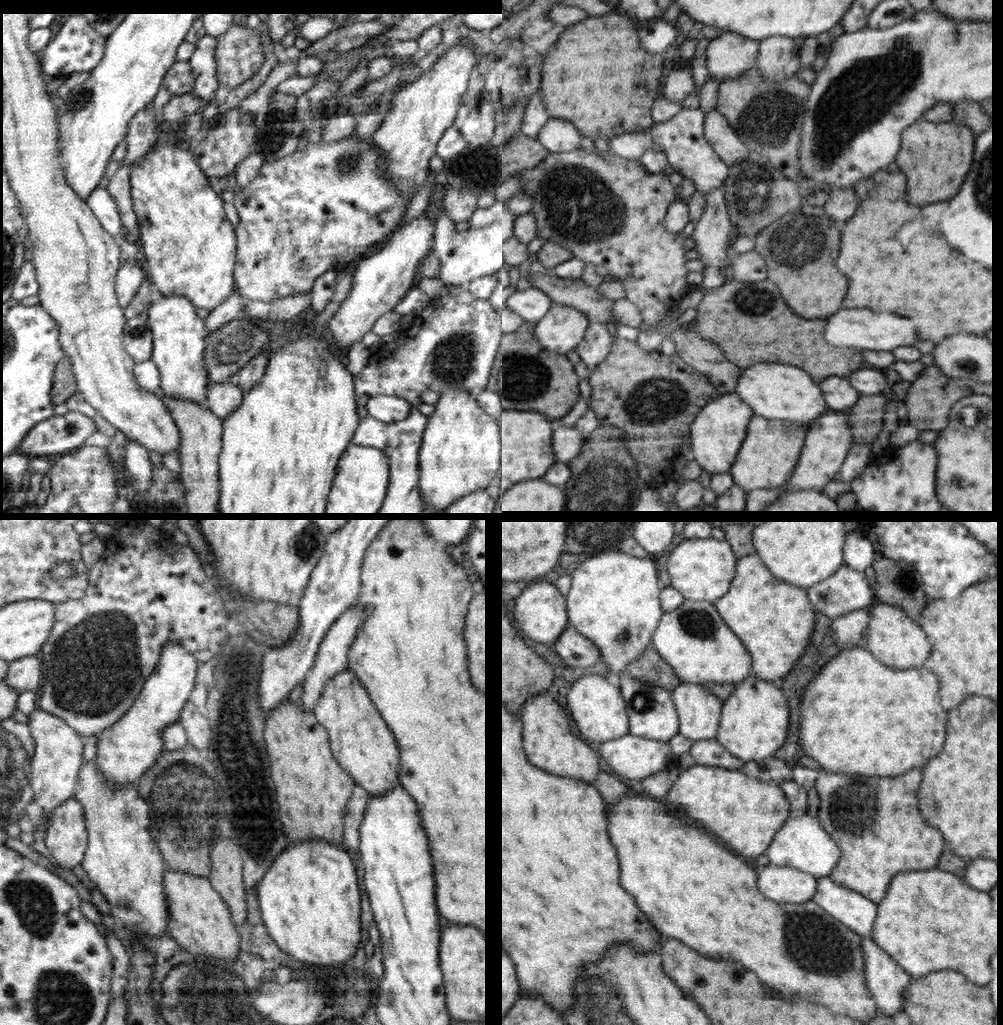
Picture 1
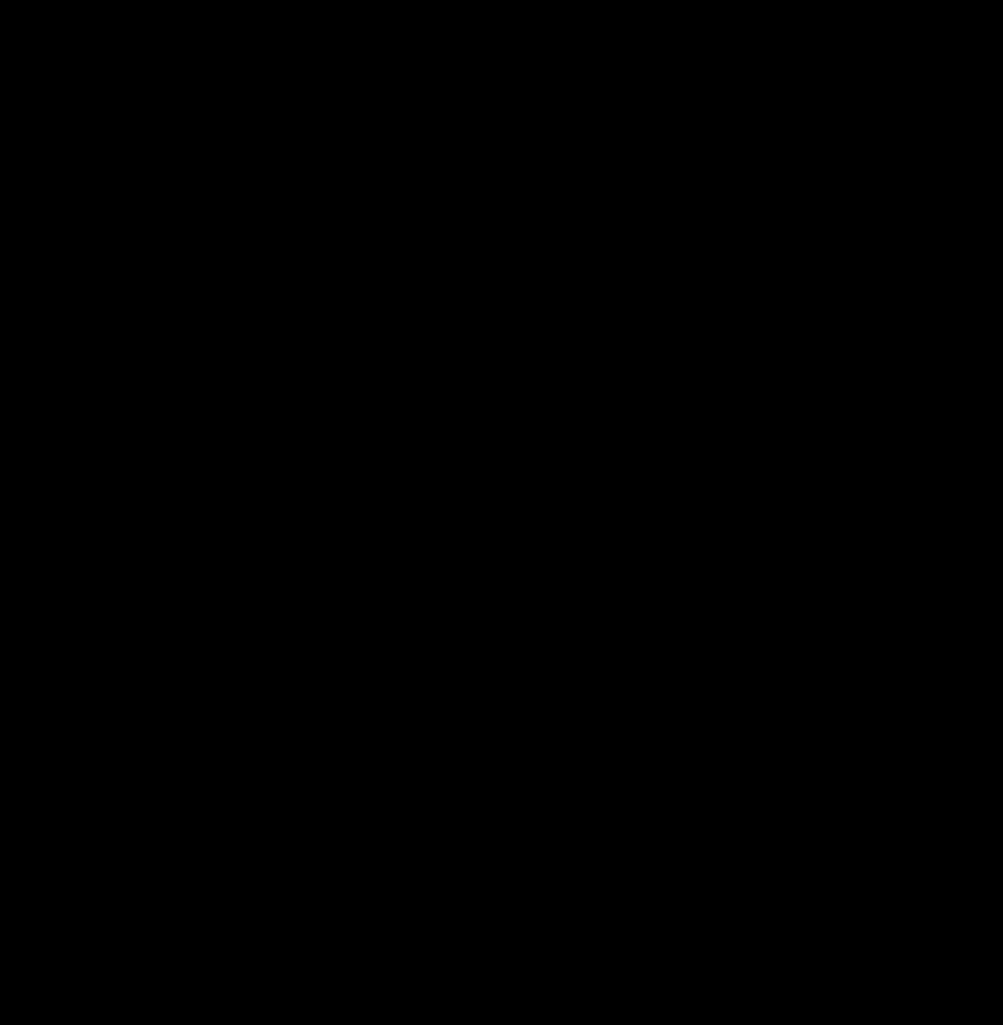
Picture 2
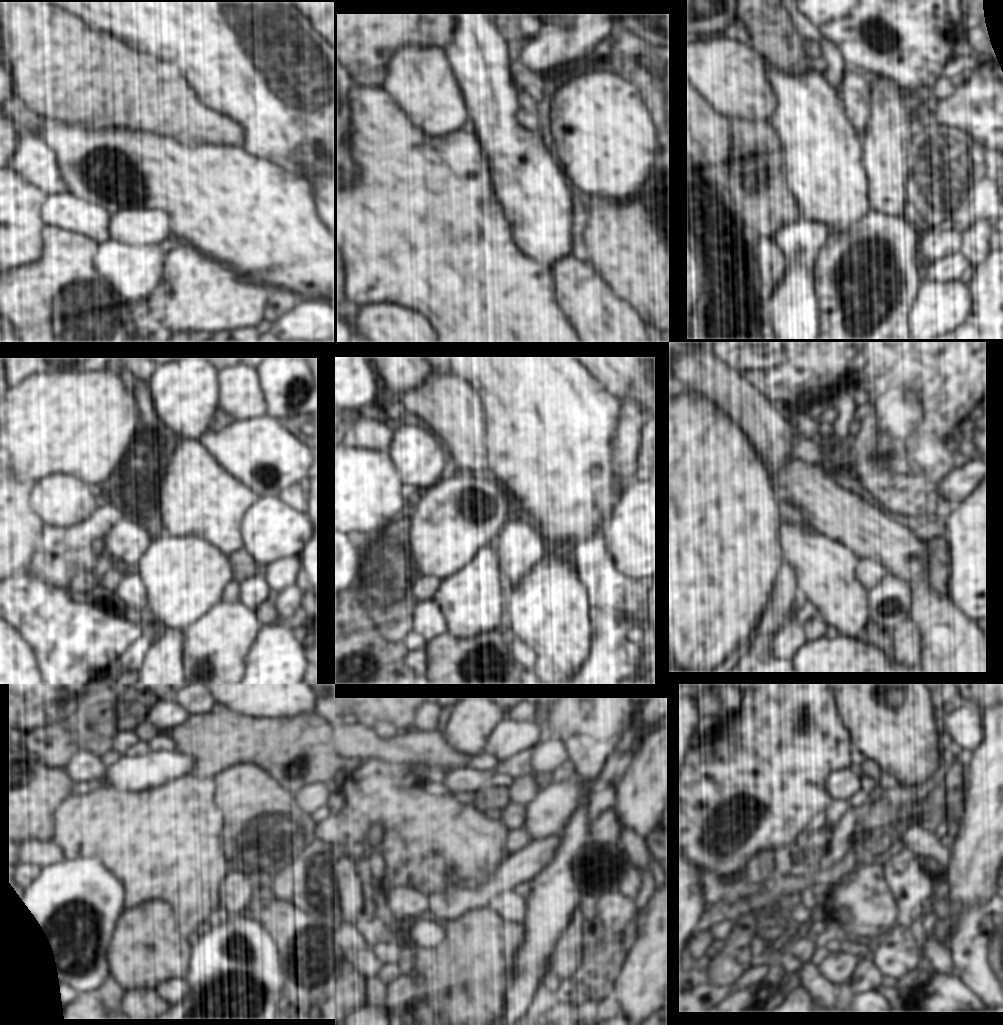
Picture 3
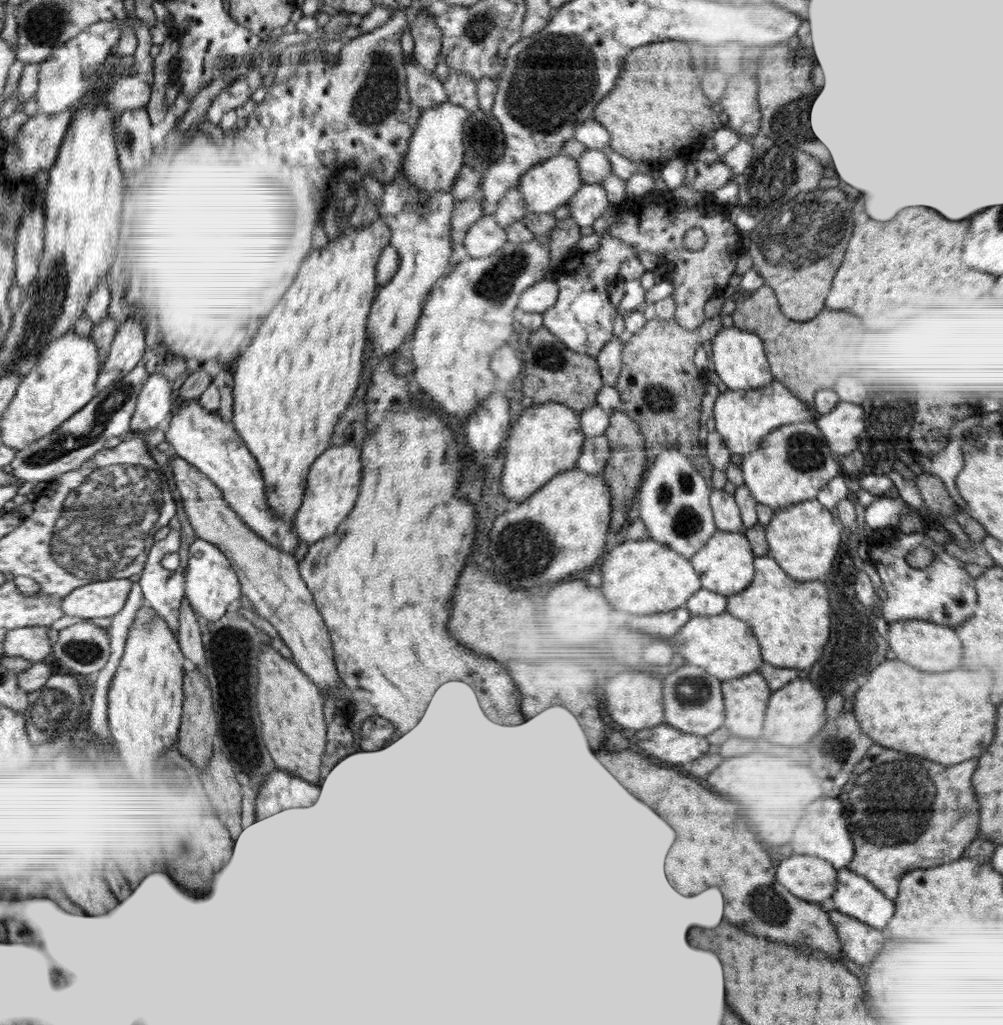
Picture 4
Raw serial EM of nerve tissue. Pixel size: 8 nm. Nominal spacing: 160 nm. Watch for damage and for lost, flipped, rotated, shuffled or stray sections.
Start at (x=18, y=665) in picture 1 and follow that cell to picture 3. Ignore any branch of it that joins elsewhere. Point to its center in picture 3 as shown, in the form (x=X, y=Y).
(x=935, y=245)

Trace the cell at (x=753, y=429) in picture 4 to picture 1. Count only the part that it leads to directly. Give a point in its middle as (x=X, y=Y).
(x=721, y=427)

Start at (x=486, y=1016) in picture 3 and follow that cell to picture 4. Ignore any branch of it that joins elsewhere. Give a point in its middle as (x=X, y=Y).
(x=660, y=115)

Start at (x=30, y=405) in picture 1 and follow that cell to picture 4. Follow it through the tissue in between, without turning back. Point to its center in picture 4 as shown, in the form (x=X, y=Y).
(x=66, y=381)

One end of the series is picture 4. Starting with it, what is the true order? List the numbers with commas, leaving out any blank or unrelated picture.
4, 3, 1

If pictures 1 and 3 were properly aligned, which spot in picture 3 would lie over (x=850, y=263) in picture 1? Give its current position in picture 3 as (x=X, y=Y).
(x=213, y=825)

